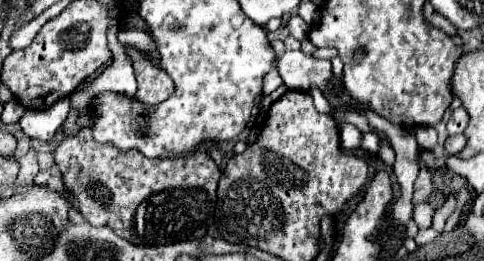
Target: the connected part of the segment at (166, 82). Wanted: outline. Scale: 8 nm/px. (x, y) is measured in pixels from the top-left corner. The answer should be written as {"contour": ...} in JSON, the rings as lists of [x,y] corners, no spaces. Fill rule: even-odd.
{"contour":[[[128,46],[128,50],[133,59],[133,67],[137,71],[135,73],[138,81],[136,100],[144,104],[164,102],[174,92],[174,84],[168,78],[168,74],[152,66],[148,60],[144,60],[144,56],[134,46]]]}

